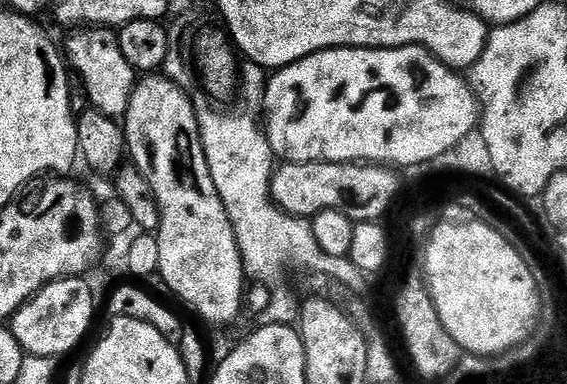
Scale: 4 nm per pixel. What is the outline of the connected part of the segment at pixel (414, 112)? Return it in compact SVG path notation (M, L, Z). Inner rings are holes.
M405 45L399 49L321 49L319 53L312 54L311 57L301 57L299 61L292 62L291 65L286 65L282 69L277 70L267 80L264 90L264 106L266 105L266 125L264 121L264 132L266 140L270 143L270 149L274 152L275 158L281 159L283 162L289 163L291 161L327 161L328 163L336 163L337 165L345 165L347 163L373 163L383 167L401 167L406 161L422 161L422 157L434 157L434 153L442 153L442 149L455 150L455 141L467 140L470 132L477 130L480 125L480 102L478 94L470 87L470 82L461 72L455 71L446 65L444 62L438 60L429 49L421 45Z

